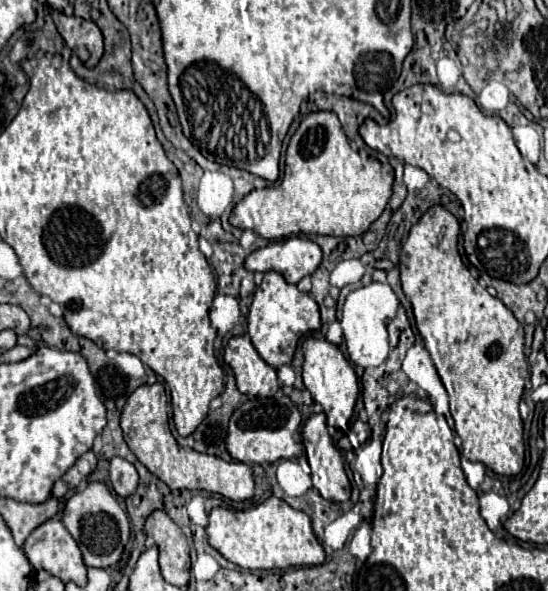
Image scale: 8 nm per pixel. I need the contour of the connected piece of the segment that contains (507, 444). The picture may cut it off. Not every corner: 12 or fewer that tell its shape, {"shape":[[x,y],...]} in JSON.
{"shape":[[442,205],[398,265],[462,455],[524,467],[514,313],[470,275]]}

